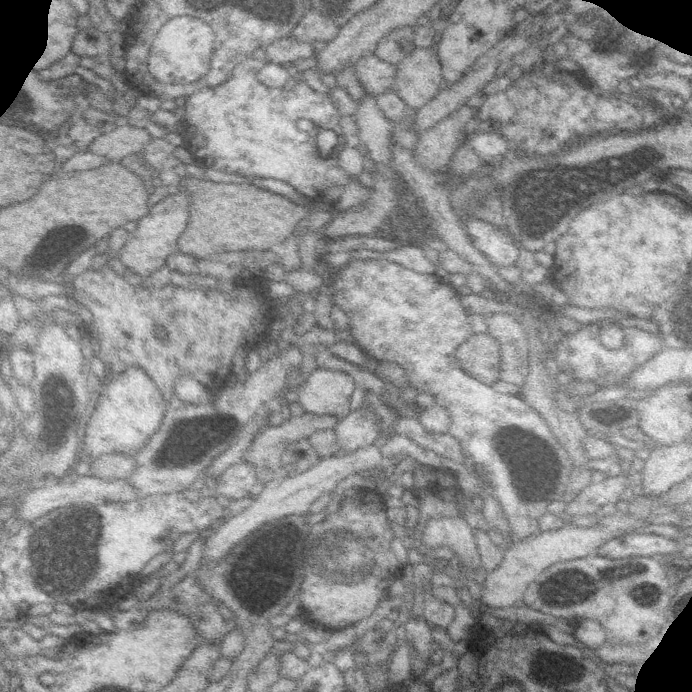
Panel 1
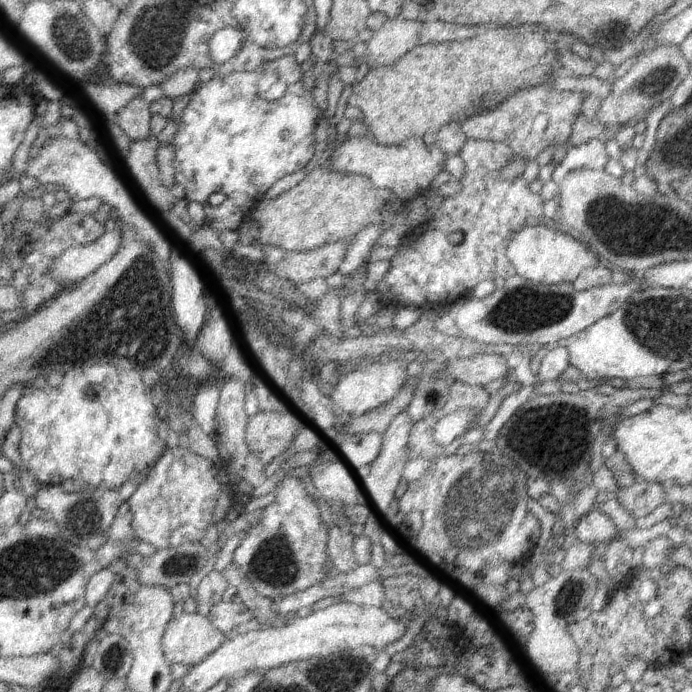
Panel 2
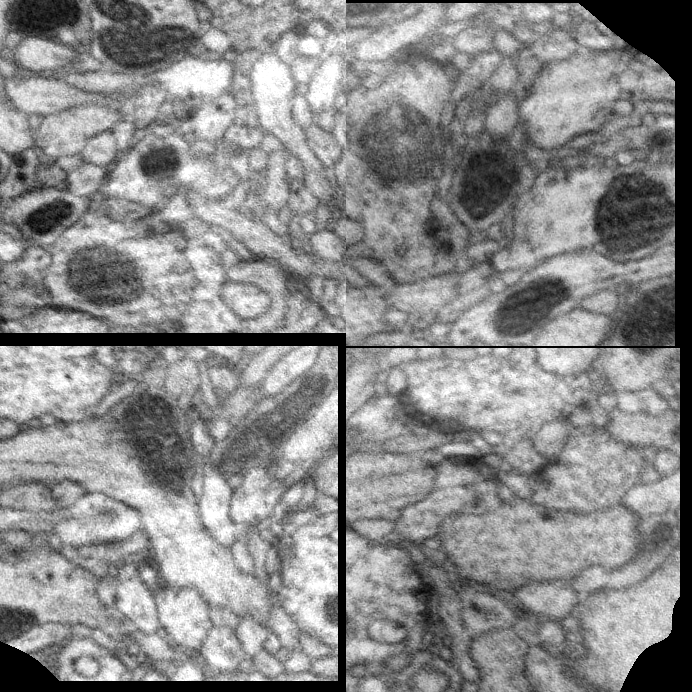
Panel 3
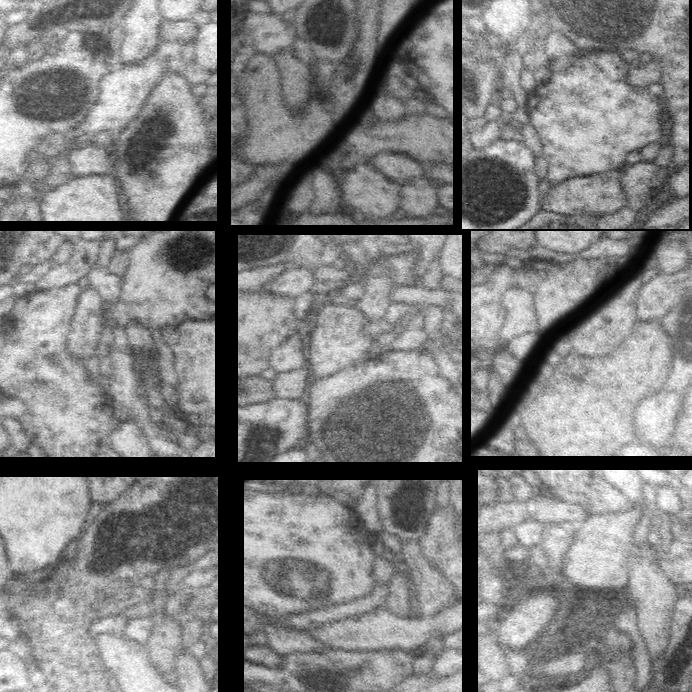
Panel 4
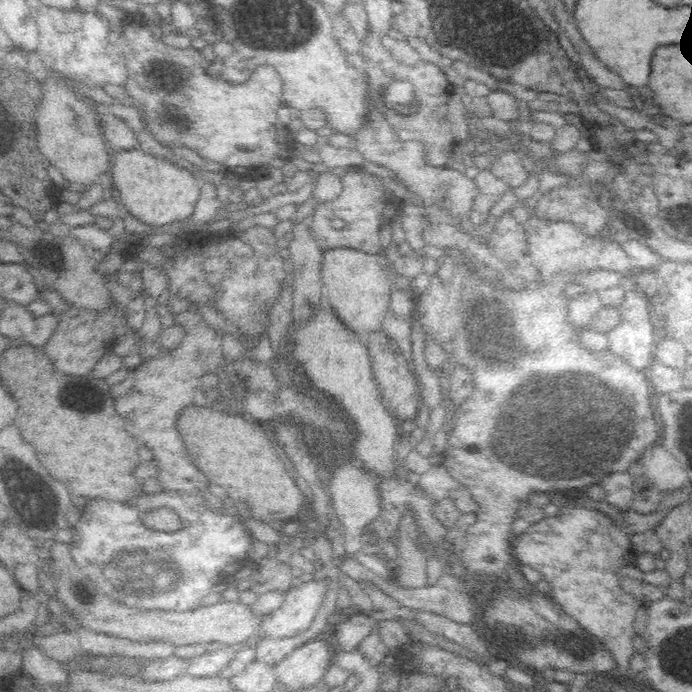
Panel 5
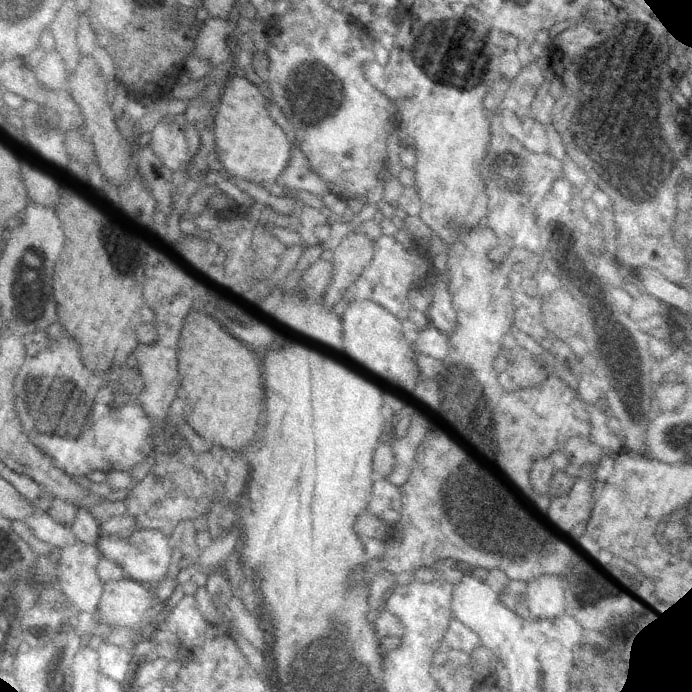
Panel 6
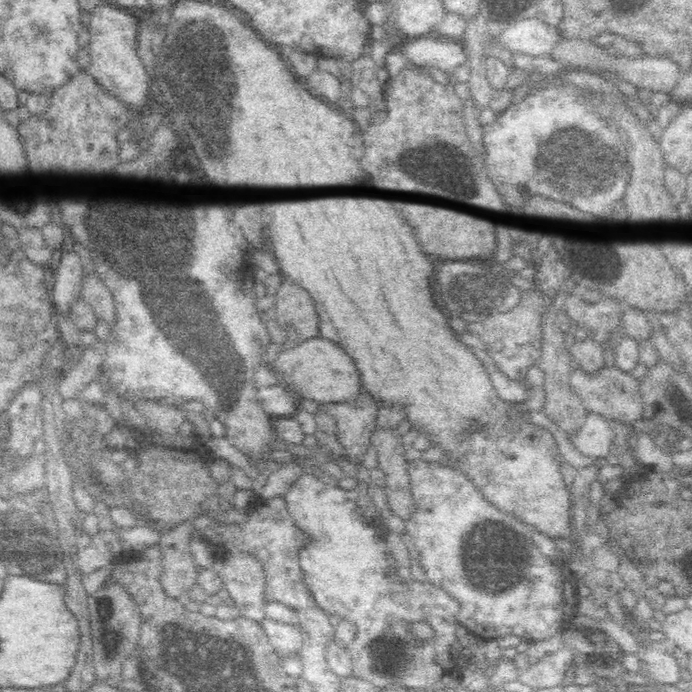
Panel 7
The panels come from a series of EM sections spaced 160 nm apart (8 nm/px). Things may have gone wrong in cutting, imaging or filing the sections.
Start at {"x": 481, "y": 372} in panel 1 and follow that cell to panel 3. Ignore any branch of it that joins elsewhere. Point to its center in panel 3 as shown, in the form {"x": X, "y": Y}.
{"x": 245, "y": 301}

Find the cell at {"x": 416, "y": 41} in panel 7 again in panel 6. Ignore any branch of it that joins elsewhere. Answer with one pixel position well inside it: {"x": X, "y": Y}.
{"x": 145, "y": 557}

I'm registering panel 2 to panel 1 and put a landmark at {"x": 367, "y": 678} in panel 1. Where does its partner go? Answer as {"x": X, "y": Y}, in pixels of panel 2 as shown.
{"x": 533, "y": 625}

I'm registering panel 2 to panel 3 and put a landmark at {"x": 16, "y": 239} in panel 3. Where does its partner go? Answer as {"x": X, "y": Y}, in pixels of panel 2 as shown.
{"x": 117, "y": 564}

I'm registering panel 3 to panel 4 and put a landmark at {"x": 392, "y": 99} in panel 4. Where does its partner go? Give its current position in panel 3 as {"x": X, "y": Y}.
{"x": 254, "y": 573}

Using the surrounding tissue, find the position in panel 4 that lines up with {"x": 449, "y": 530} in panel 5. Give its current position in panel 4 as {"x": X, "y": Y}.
{"x": 256, "y": 88}

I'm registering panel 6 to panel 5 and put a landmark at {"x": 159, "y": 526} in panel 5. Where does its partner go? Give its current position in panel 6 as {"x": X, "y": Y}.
{"x": 112, "y": 386}

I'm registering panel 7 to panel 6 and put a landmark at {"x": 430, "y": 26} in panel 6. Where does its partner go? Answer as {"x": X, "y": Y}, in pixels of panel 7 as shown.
{"x": 429, "y": 672}

